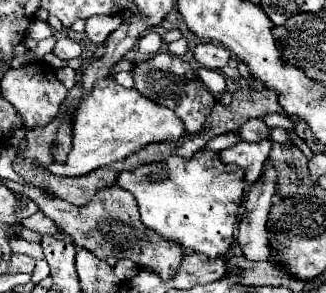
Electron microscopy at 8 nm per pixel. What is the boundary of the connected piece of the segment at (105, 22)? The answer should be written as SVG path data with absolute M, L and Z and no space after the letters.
M92 16L86 20L86 34L96 46L100 46L108 38L108 34L114 32L116 26L120 26L120 22L120 16Z

